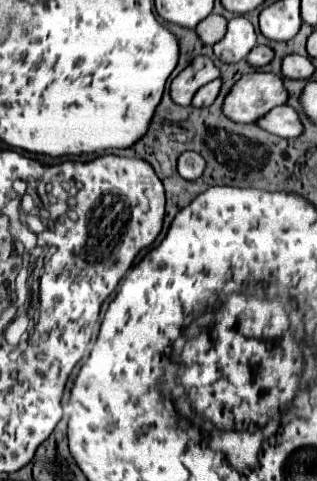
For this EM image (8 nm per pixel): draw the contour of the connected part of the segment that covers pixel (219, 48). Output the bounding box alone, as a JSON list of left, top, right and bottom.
[214,16,256,64]

